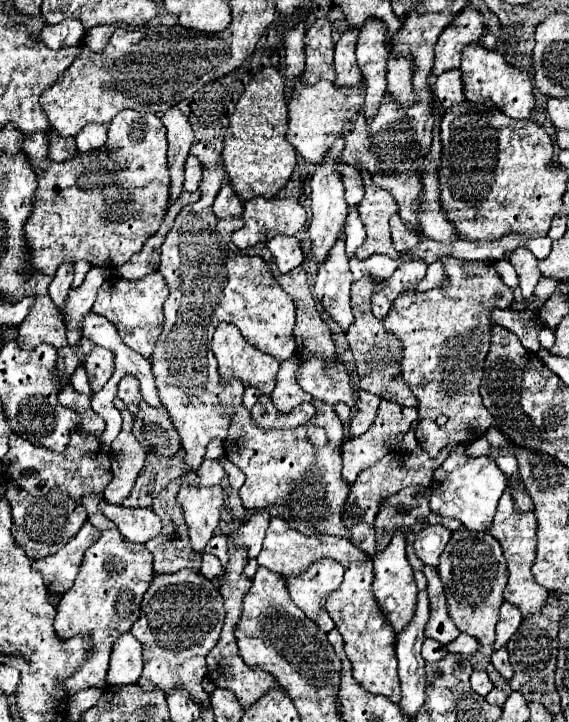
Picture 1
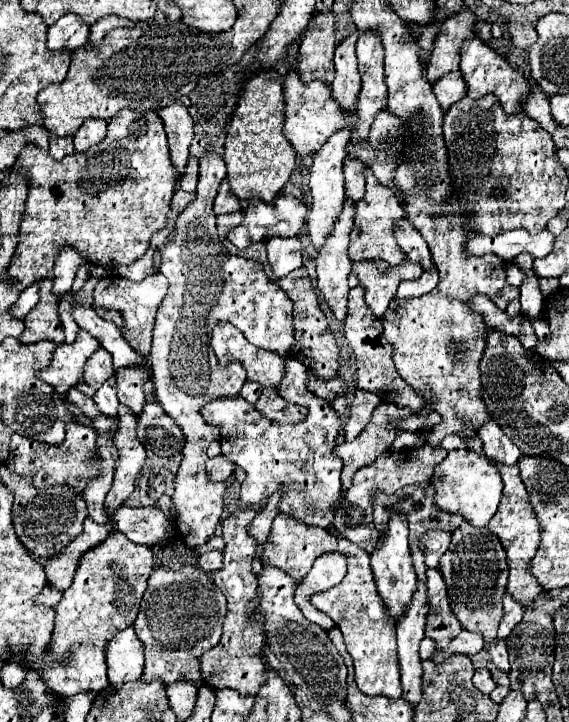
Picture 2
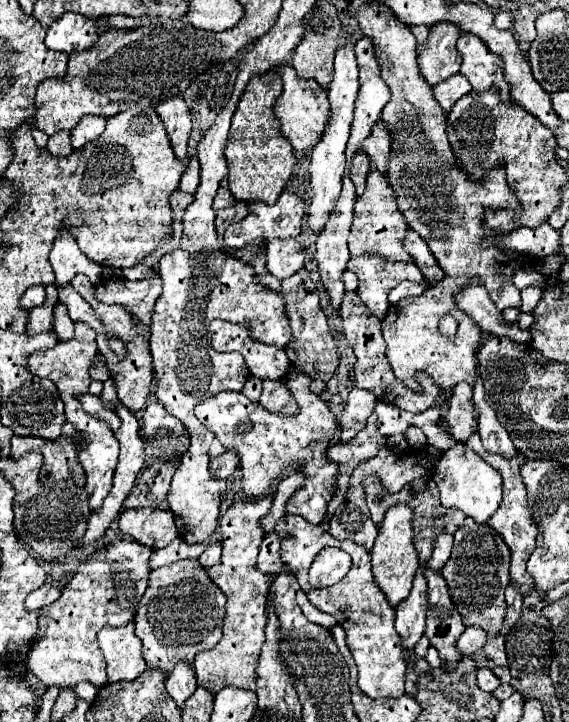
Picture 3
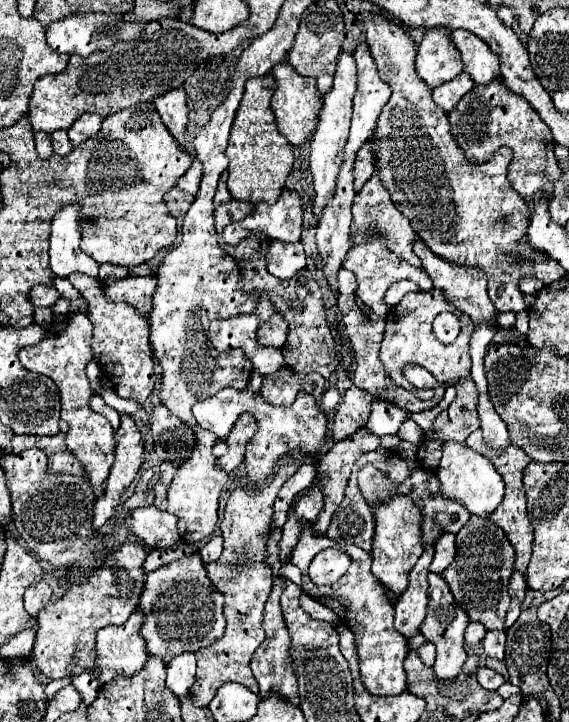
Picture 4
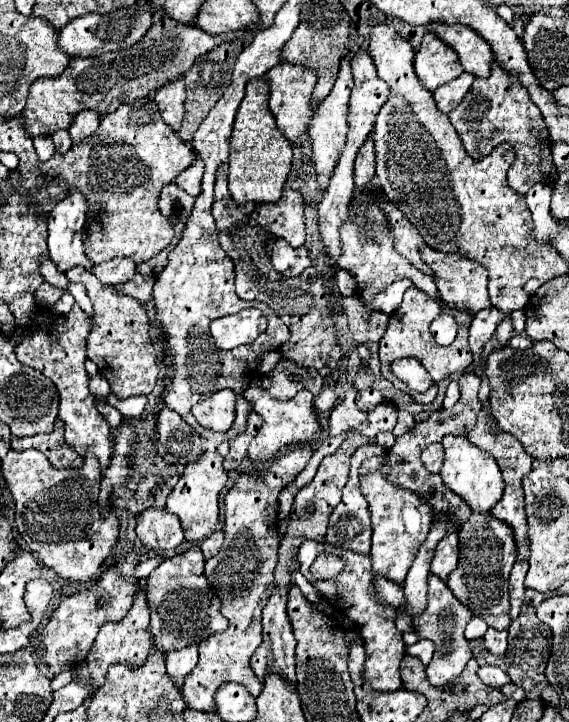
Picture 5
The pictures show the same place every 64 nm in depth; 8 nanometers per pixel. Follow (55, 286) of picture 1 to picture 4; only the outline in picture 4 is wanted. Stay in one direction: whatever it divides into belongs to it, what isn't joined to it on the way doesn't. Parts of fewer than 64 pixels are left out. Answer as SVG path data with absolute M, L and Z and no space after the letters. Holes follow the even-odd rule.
M78 204L62 208L52 222L50 268L56 276L82 272L98 278L98 264L80 250L80 208Z

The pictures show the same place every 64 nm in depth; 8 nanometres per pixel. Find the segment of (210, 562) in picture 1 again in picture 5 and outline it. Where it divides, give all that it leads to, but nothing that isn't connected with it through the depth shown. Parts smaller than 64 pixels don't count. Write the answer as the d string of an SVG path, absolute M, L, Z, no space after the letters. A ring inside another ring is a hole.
M216 530L212 536L208 536L206 540L202 540L200 550L202 550L202 554L204 554L206 560L212 558L212 556L216 556L216 552L220 552L220 548L222 548L222 538L224 538L222 532Z

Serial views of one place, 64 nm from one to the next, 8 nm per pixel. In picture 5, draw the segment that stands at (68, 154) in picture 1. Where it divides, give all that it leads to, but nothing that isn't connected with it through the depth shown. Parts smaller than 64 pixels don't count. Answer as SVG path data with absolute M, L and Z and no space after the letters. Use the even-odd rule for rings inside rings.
M68 130L54 132L54 134L52 134L52 140L54 140L54 148L56 148L58 154L66 154L66 152L72 148L72 140L70 140Z

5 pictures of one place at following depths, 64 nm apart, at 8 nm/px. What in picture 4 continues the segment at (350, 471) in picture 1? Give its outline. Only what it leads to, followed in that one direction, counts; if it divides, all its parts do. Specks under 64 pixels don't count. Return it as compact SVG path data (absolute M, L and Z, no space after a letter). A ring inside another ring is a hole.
M360 428L360 430L358 430L356 434L352 434L350 438L336 442L336 444L320 458L320 470L318 470L318 478L320 478L320 480L318 480L316 484L318 484L320 488L324 488L322 492L324 492L326 498L324 498L324 508L322 508L318 520L310 524L310 528L312 528L314 532L318 532L318 534L324 534L324 532L326 532L332 514L336 512L336 508L340 506L340 502L342 502L342 498L344 498L344 488L346 488L346 484L348 484L348 476L350 476L350 470L352 470L354 462L360 458L360 454L372 452L372 450L376 450L378 446L380 446L380 438L378 438L376 434L372 434L368 428Z

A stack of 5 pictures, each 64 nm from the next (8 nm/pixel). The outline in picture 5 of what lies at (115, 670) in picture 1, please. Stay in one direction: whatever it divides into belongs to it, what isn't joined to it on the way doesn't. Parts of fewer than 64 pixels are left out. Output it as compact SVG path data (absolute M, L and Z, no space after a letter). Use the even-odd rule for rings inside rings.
M140 590L134 598L134 606L130 608L128 616L120 622L108 622L100 628L96 640L94 640L94 646L88 654L88 668L92 672L92 680L94 680L94 686L100 688L106 680L106 674L108 674L108 668L112 664L124 664L124 666L130 666L130 668L138 668L140 664L144 664L146 656L154 650L152 648L152 636L148 634L148 622L150 622L150 608L146 604L146 592Z

